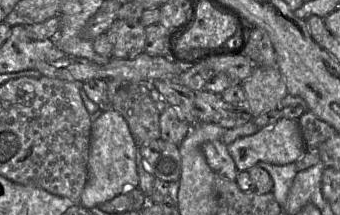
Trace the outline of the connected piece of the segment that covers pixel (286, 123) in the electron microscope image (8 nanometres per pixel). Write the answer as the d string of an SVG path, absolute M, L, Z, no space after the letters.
M286 118L279 119L253 135L236 139L232 144L227 145L227 149L239 172L248 171L257 166L259 161L281 166L295 163L306 151L298 120Z

